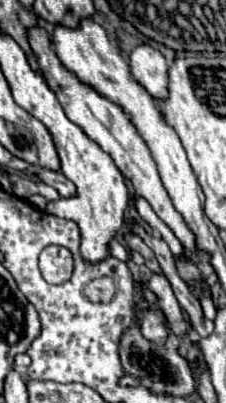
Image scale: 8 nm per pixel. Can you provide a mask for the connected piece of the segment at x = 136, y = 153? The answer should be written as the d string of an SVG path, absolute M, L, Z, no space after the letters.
M32 26L26 30L28 34L28 42L30 42L30 48L32 48L32 54L36 58L36 64L42 72L42 76L46 78L48 86L52 88L52 92L58 96L66 116L74 122L74 124L80 124L80 128L84 128L84 132L88 132L88 136L92 136L92 140L96 140L100 144L100 148L104 148L104 152L108 152L116 166L120 168L120 172L132 182L134 190L146 198L150 202L150 206L154 208L154 212L158 214L158 218L162 222L166 222L172 232L176 234L176 238L184 244L186 250L192 250L196 252L196 246L194 246L194 236L192 232L188 230L188 226L184 224L182 216L176 212L176 208L172 206L162 182L160 182L160 176L158 176L158 170L156 170L156 162L152 160L150 156L150 150L146 146L146 142L140 138L140 134L136 132L134 124L130 122L128 114L114 102L110 102L108 98L104 98L102 94L98 94L92 86L84 84L72 70L68 70L60 58L56 56L54 48L52 48L52 42L50 42L50 36L44 28L40 26Z

